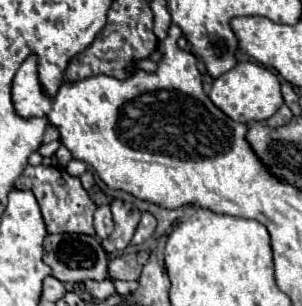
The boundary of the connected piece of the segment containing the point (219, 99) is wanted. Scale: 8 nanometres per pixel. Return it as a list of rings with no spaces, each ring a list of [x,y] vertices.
[[[242,61],[230,73],[224,73],[222,77],[214,79],[208,97],[232,121],[246,123],[246,125],[252,123],[252,121],[266,121],[266,119],[270,119],[284,103],[282,93],[280,93],[278,77],[270,69],[266,69],[264,65],[250,63],[250,61]]]

